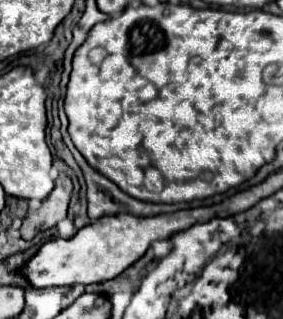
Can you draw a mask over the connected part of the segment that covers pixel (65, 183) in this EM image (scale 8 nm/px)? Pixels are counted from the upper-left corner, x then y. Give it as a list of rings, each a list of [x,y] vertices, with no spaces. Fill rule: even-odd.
[[[59,174],[59,178],[55,180],[53,192],[41,202],[41,208],[35,210],[35,212],[29,212],[25,216],[25,220],[23,220],[21,228],[19,228],[21,238],[23,240],[33,240],[37,232],[49,230],[59,220],[63,220],[67,216],[71,190],[73,190],[73,184],[71,184],[69,176],[67,174]]]

